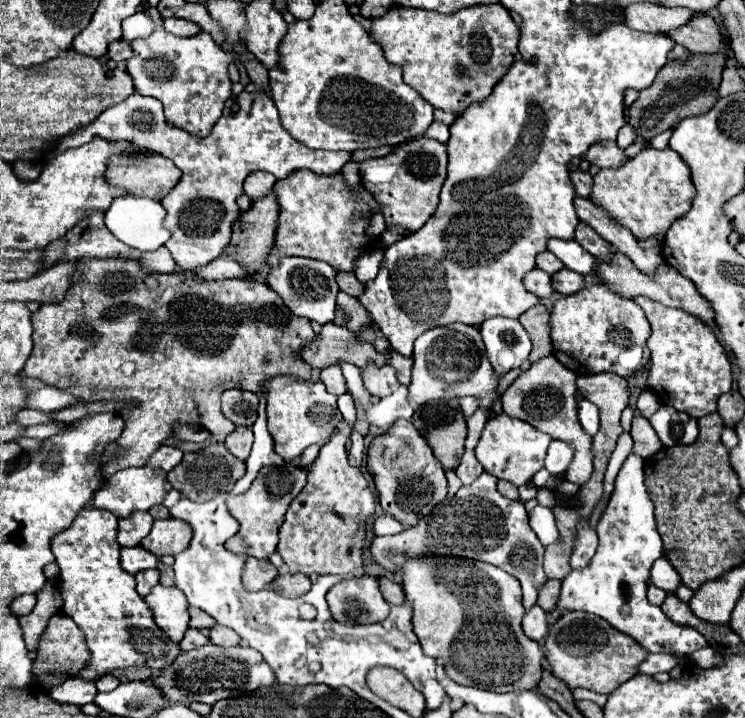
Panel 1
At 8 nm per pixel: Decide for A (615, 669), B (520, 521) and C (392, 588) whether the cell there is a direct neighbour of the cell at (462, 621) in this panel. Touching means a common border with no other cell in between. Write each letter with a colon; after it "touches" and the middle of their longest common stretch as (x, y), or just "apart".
A: touches (544, 653)
B: touches (465, 558)
C: touches (403, 591)

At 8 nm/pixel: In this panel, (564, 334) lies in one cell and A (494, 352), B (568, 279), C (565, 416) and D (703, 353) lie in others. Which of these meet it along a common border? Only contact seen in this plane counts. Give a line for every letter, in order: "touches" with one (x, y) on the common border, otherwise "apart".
A: apart
B: touches (573, 293)
C: touches (565, 365)
D: touches (650, 329)

